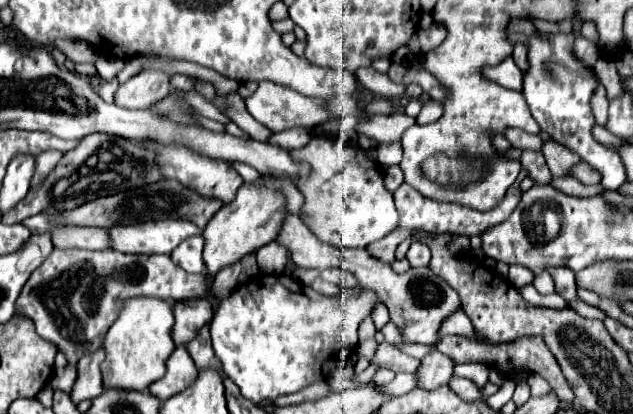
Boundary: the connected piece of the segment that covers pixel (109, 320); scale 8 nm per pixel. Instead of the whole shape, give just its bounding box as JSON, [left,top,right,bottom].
[16,249,210,367]

